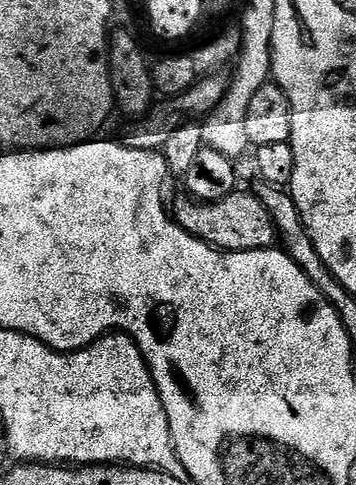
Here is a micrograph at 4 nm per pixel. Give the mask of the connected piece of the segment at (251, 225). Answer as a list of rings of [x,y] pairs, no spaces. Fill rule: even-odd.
[[[236,191],[220,201],[193,201],[180,195],[175,201],[175,209],[173,205],[173,216],[189,235],[225,253],[270,249],[277,241],[273,219],[254,192]]]

